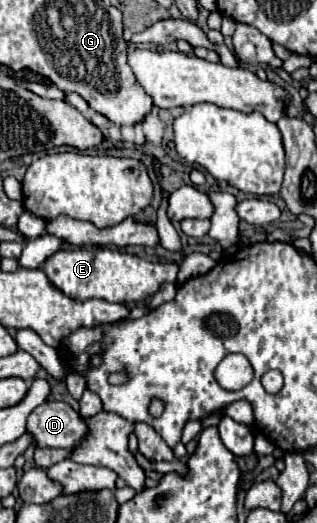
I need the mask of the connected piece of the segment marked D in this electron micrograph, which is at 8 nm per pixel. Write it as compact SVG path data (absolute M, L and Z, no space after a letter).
M45 401L27 417L27 433L33 435L35 447L75 451L89 433L81 415L65 401Z

